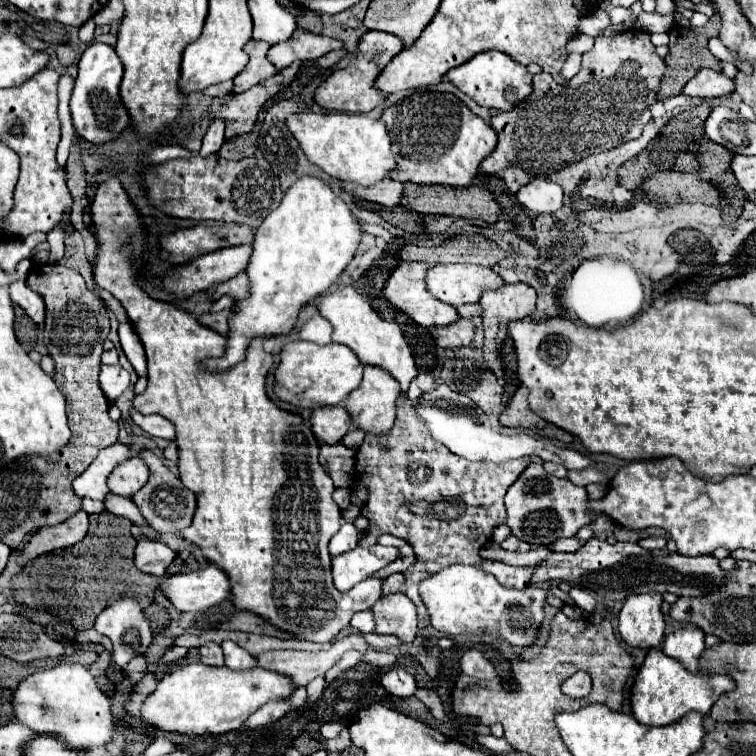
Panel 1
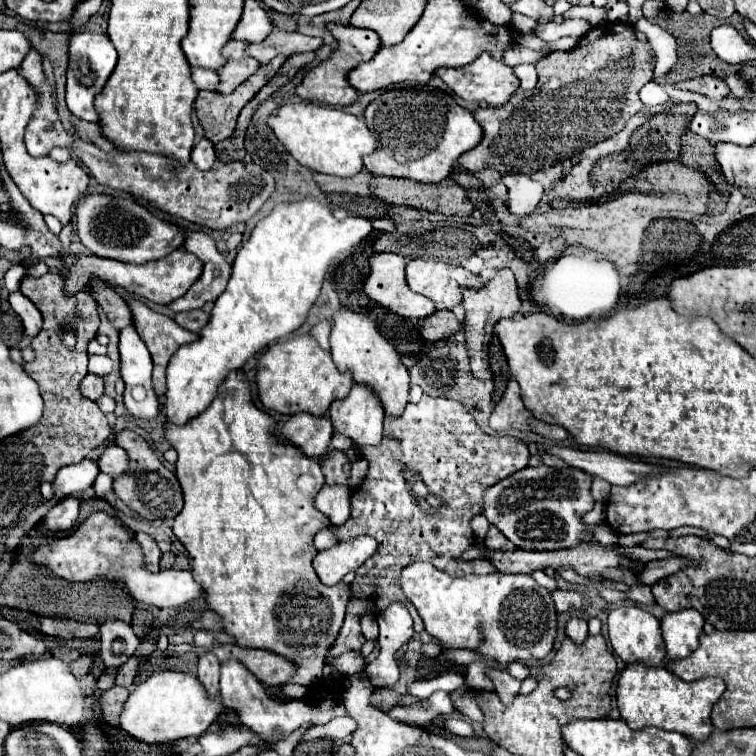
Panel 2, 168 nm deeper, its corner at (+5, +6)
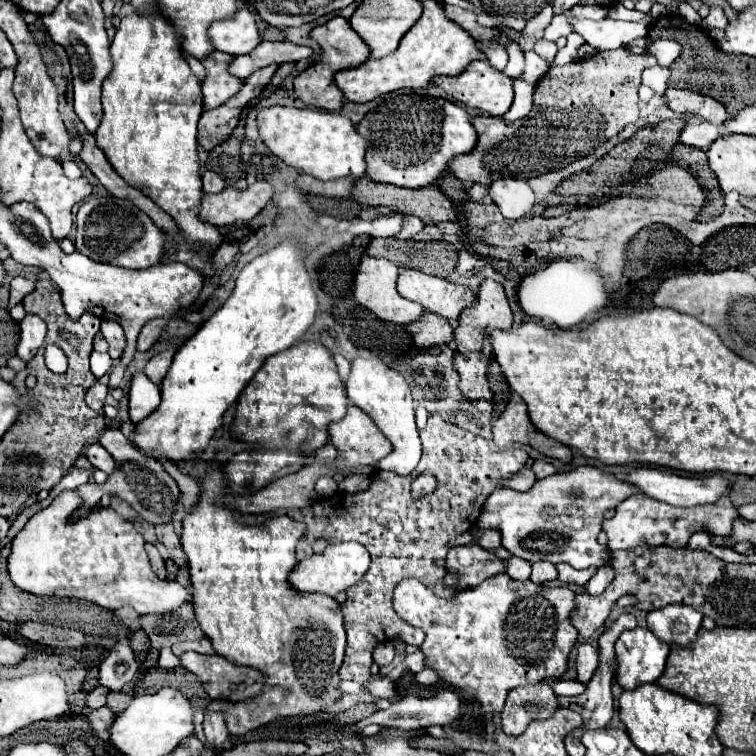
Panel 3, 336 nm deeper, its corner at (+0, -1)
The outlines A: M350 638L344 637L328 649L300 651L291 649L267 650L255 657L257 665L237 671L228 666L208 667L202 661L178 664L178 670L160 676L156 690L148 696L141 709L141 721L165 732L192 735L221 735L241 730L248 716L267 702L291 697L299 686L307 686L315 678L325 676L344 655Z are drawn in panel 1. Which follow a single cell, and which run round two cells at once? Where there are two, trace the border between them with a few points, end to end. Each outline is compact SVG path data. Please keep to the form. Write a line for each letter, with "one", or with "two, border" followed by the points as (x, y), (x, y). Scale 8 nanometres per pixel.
A: two, border (257, 665), (286, 675), (296, 687)

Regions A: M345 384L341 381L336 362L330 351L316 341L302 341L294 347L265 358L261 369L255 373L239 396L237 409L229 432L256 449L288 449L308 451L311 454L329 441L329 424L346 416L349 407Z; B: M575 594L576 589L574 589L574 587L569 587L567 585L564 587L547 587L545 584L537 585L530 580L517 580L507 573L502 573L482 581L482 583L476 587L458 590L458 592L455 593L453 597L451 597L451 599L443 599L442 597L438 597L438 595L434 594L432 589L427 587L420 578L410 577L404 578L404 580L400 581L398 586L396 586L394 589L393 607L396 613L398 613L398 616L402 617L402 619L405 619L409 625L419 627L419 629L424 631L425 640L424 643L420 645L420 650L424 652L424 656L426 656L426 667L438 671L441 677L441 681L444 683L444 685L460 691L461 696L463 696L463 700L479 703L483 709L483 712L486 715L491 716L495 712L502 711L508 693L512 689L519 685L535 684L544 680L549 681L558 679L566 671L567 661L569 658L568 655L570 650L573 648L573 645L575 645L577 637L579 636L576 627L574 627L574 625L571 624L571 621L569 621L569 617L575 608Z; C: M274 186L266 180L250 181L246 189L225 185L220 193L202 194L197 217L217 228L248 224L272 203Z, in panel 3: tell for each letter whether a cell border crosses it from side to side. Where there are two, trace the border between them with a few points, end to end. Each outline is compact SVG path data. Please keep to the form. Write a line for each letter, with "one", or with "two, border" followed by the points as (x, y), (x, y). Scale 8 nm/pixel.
A: one
B: one
C: one

